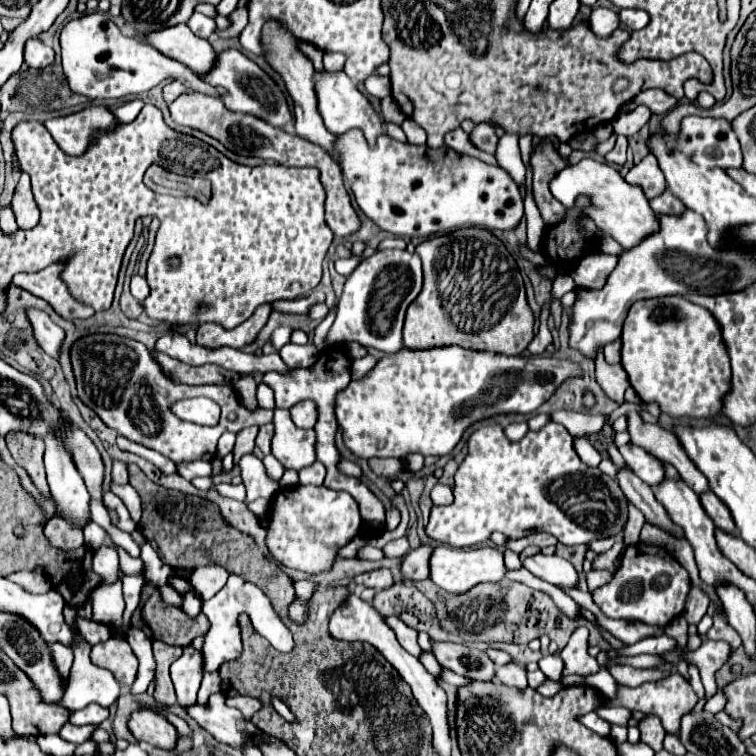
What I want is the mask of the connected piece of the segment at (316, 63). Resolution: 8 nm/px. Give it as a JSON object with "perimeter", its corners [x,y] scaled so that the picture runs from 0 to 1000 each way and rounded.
{"perimeter":[[[396,56],[398,69],[403,69],[409,74],[409,79],[414,79],[414,90],[417,93],[430,93],[427,90],[427,66],[422,66],[419,61],[409,58],[409,56]]]}

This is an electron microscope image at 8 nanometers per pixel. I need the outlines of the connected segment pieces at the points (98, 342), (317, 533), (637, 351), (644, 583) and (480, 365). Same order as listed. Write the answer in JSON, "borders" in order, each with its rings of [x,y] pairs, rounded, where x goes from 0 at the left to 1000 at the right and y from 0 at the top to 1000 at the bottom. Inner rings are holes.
{"borders":[[[[118,442],[104,447],[94,458],[91,471],[94,471],[94,484],[97,484],[107,532],[115,534],[144,566],[160,574],[155,577],[155,587],[160,595],[176,598],[202,611],[208,619],[213,619],[216,627],[234,624],[226,608],[229,611],[266,608],[274,598],[279,608],[287,595],[287,582],[292,579],[295,571],[316,571],[319,566],[329,566],[337,561],[345,563],[361,556],[361,550],[356,550],[353,542],[329,545],[327,540],[321,540],[306,511],[229,508],[202,479],[197,463],[187,452],[173,447],[163,447],[155,442]],[[258,524],[276,524],[292,537],[292,558],[287,563],[261,563],[253,558],[242,558],[221,542],[221,529],[231,532],[231,529],[258,526]]],[[[393,643],[372,648],[364,656],[353,722],[356,733],[380,751],[419,759],[435,754],[446,728],[462,720],[462,714],[475,704],[478,704],[475,672],[462,653],[443,651],[430,643]]],[[[877,392],[864,397],[845,397],[832,407],[829,423],[824,429],[824,460],[821,481],[832,495],[832,505],[851,532],[869,532],[877,545],[901,553],[938,553],[954,545],[954,529],[964,519],[967,487],[962,460],[954,450],[954,434],[948,423],[935,415],[933,407],[901,394],[901,392]]],[[[840,720],[829,722],[819,754],[811,759],[811,767],[792,778],[784,786],[784,794],[806,817],[851,823],[877,831],[903,810],[911,778],[914,767],[909,754],[888,733],[869,722]]],[[[610,458],[570,463],[533,460],[525,468],[501,476],[480,503],[464,505],[456,519],[448,519],[443,529],[443,548],[459,593],[475,606],[533,606],[541,598],[586,603],[602,593],[612,571],[626,558],[665,545],[708,545],[747,503],[769,495],[771,489],[763,479],[737,476],[731,471],[665,471],[649,466],[626,466]]]]}

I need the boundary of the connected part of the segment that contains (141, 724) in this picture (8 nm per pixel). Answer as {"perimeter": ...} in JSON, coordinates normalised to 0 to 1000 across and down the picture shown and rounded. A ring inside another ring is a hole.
{"perimeter":[[[200,939],[176,942],[168,952],[168,960],[184,981],[194,981],[216,992],[229,992],[237,974],[231,960],[224,952],[218,952],[218,947]]]}

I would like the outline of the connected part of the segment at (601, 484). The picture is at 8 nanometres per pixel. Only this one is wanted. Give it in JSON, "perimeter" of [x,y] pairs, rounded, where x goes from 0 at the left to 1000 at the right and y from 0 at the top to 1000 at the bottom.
{"perimeter":[[[726,558],[710,571],[697,571],[687,585],[676,585],[665,566],[639,563],[628,569],[618,585],[618,603],[602,624],[602,664],[597,669],[573,669],[565,693],[565,709],[602,722],[618,725],[642,717],[649,704],[663,704],[671,712],[692,712],[702,704],[726,704],[742,720],[779,720],[792,712],[808,712],[824,704],[832,664],[813,632],[798,627],[792,619],[779,619],[769,611],[758,593],[758,577],[734,558]]]}

